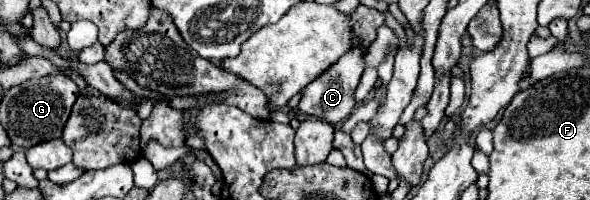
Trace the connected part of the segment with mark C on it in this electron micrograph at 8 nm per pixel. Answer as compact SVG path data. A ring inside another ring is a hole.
M354 47L350 53L346 53L344 57L340 57L338 63L334 63L326 73L322 73L318 79L314 79L310 85L306 85L306 89L302 91L302 99L298 109L302 113L314 115L322 121L328 121L330 125L338 125L342 121L346 121L346 117L352 113L354 109L354 91L356 85L362 77L364 71L364 63L362 63L362 51L358 47Z

